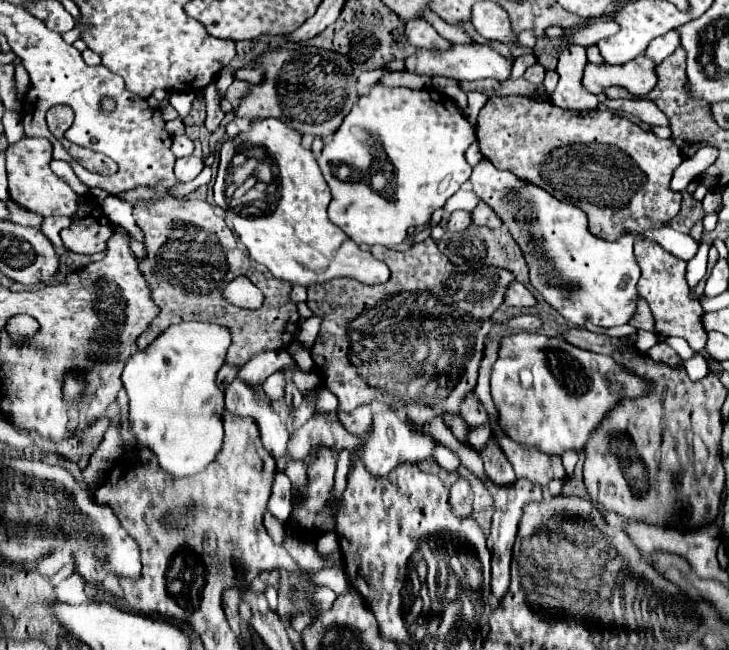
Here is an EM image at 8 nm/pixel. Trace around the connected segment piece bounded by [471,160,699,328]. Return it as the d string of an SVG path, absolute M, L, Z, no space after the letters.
M479 160L471 174L473 192L487 202L499 218L509 226L515 242L521 246L533 288L561 316L575 326L585 322L597 326L627 324L637 308L637 283L641 275L635 256L635 240L651 240L681 260L691 260L697 254L697 242L689 234L681 234L669 226L645 230L643 234L625 234L615 242L601 240L587 230L585 212L577 206L555 200L541 188L523 184L517 176L497 170L489 160Z

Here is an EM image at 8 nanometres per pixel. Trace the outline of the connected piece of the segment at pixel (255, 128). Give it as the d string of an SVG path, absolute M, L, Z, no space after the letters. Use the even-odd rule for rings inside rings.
M263 118L249 124L249 130L237 134L233 140L227 140L221 144L219 152L219 172L215 180L215 204L225 210L227 222L237 232L239 240L247 248L249 256L267 266L269 272L275 278L281 278L291 284L311 286L311 284L323 284L327 280L333 280L337 276L349 276L365 284L383 284L391 278L391 270L385 262L377 260L371 252L359 250L359 246L343 232L339 230L327 216L327 206L331 202L329 186L319 170L319 164L309 148L303 148L301 144L301 132L285 126L277 118ZM241 152L241 166L233 164L235 154ZM241 170L241 186L249 176L255 178L255 184L241 192L241 198L231 198L231 182L239 184L237 174Z

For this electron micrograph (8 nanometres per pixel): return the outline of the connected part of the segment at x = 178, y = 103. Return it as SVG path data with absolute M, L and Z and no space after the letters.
M171 94L169 96L169 102L179 112L179 118L185 118L189 114L193 100L195 100L193 94Z

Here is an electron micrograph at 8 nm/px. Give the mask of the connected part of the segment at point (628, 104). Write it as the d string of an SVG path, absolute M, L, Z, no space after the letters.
M603 100L603 106L607 106L613 112L623 112L623 114L633 114L641 122L649 126L667 126L665 116L657 106L653 106L651 100Z

